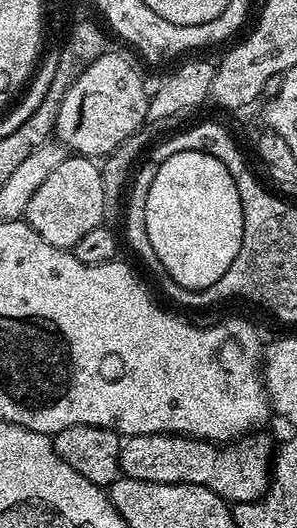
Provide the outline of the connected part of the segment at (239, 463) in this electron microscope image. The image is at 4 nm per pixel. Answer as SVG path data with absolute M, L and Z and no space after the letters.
M251 432L230 444L216 444L201 438L189 438L182 434L142 434L124 437L119 444L119 473L124 478L145 480L157 484L197 484L217 492L228 504L255 502L267 493L273 469L273 446L263 432Z

